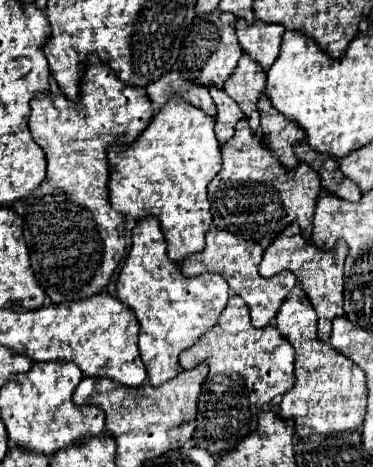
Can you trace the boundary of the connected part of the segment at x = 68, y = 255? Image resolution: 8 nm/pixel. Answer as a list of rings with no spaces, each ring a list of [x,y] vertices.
[[[89,55],[85,63],[85,73],[79,83],[79,99],[71,101],[61,91],[37,93],[31,99],[29,131],[33,141],[45,151],[47,157],[47,177],[41,185],[25,197],[23,231],[31,253],[31,269],[37,283],[45,289],[51,303],[77,301],[87,295],[99,293],[111,279],[119,261],[125,255],[125,217],[115,211],[109,203],[109,163],[107,145],[121,139],[133,141],[145,129],[153,117],[153,105],[141,87],[123,83],[111,67],[107,67],[97,55]]]

